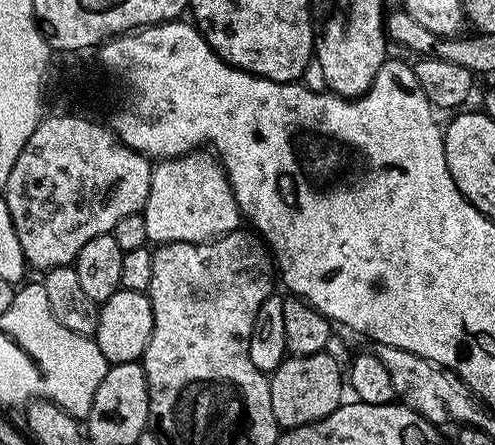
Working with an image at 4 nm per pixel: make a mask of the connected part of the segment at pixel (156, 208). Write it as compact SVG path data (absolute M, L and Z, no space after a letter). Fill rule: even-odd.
M195 150L187 152L185 156L163 159L153 165L153 170L152 186L148 190L148 202L144 209L148 239L155 240L159 246L175 242L192 244L206 242L211 238L221 238L226 233L240 228L238 203L233 190L230 189L230 181L226 179L226 170L209 151Z

